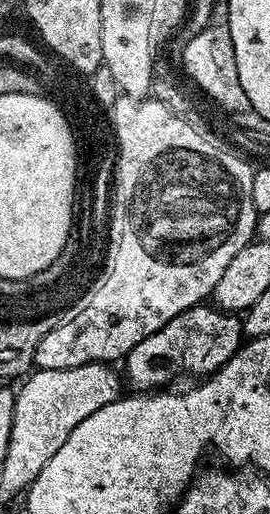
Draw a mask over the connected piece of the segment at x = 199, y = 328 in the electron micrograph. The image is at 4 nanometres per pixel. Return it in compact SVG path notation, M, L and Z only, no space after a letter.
M210 303L194 304L191 308L186 308L181 314L177 314L177 318L173 318L169 322L165 322L165 326L161 326L161 330L157 330L153 334L149 334L149 338L141 338L141 342L137 342L137 346L133 346L131 353L125 357L125 365L127 364L127 376L125 372L125 380L131 384L136 384L138 391L143 394L150 393L152 390L163 390L168 387L170 380L175 380L179 375L195 376L194 378L206 378L212 376L214 372L218 372L221 366L225 366L225 362L229 362L229 358L233 358L233 354L238 352L244 343L243 321L234 312L224 312L222 308L216 308Z

